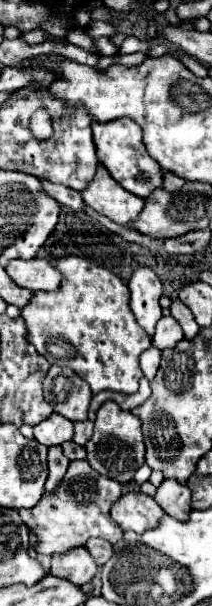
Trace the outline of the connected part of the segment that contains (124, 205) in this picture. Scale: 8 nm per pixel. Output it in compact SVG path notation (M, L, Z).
M101 163L97 165L93 181L85 187L85 191L81 191L81 195L91 209L119 225L129 225L129 219L137 219L145 205L143 199L125 191Z

